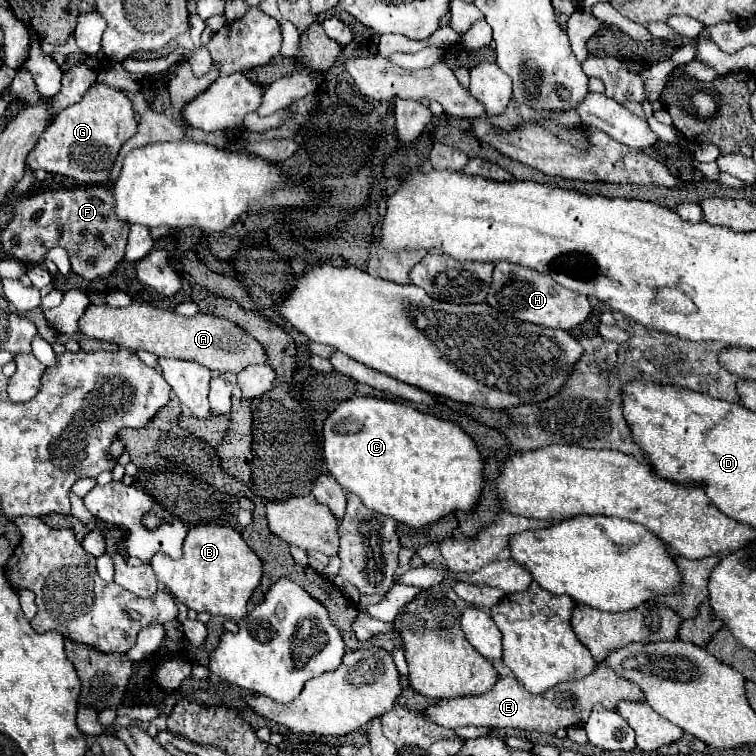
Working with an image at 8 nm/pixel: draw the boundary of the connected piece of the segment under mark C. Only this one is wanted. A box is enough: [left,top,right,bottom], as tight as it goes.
[324,396,482,528]

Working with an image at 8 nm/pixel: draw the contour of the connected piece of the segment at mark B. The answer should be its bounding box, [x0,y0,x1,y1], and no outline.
[150,524,262,620]

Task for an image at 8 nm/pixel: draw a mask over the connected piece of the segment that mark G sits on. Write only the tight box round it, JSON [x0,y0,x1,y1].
[26,84,136,184]

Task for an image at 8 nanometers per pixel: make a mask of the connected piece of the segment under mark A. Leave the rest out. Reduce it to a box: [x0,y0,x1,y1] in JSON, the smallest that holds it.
[78,302,266,372]

